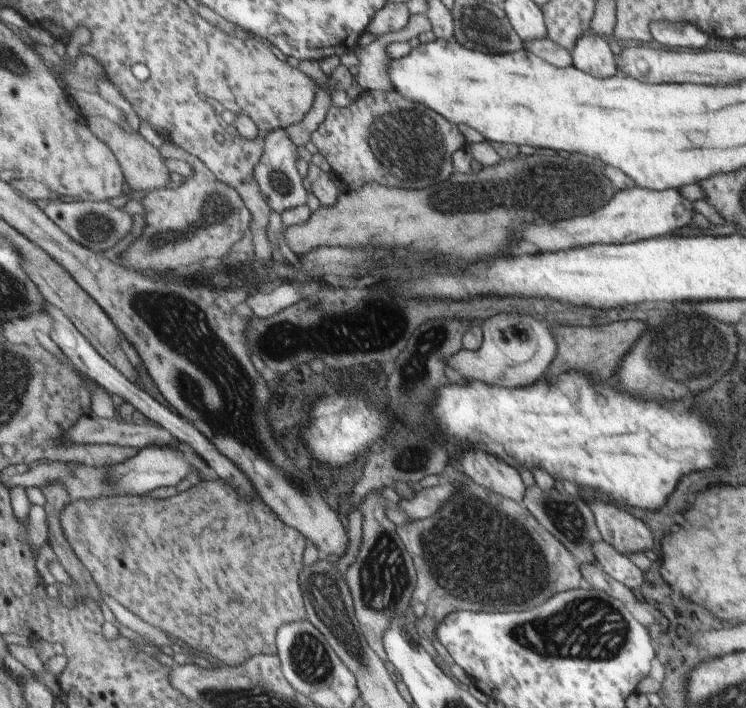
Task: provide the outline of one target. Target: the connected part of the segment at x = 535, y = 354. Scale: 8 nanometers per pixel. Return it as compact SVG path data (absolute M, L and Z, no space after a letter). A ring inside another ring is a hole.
M497 314L488 317L480 326L483 343L477 351L460 349L450 355L446 364L468 380L498 384L506 388L524 388L540 380L557 353L555 337L548 328L530 316L522 314ZM496 362L496 364L494 364ZM496 370L496 372L494 372Z

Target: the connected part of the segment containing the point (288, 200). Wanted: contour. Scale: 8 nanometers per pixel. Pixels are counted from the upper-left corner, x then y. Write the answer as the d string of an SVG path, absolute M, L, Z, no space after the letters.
M288 128L276 129L267 135L264 152L261 160L253 169L253 177L259 184L261 193L265 196L271 210L282 213L284 210L306 204L308 193L302 185L302 179L296 169L296 160L298 158L300 158L298 156L298 147L290 138Z

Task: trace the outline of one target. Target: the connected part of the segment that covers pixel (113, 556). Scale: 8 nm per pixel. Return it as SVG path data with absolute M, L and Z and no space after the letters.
M222 478L200 480L188 491L178 493L169 499L138 494L116 494L100 499L74 501L63 514L63 524L77 553L87 563L97 583L100 584L102 598L108 598L108 594L115 597L133 613L143 617L144 621L171 636L180 634L180 626L188 626L188 632L192 628L192 636L190 634L186 636L190 640L190 645L195 646L196 650L204 655L209 653L215 656L216 660L222 660L226 665L238 666L254 655L276 655L276 636L279 628L296 621L306 621L308 618L305 600L302 600L303 590L300 590L296 576L302 570L302 552L306 550L306 537L298 529L286 524L262 499L241 495L233 484Z

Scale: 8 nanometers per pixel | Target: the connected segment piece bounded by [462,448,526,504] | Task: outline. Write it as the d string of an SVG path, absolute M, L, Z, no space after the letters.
M472 448L462 452L462 468L476 484L505 496L509 502L522 502L526 486L522 484L518 470L506 464L502 458Z

